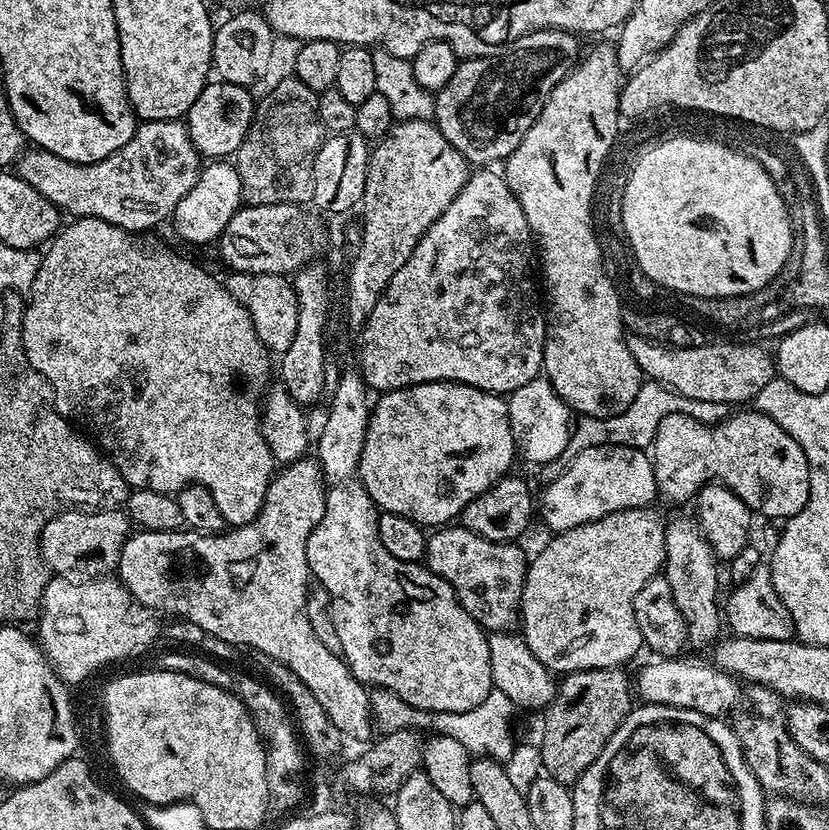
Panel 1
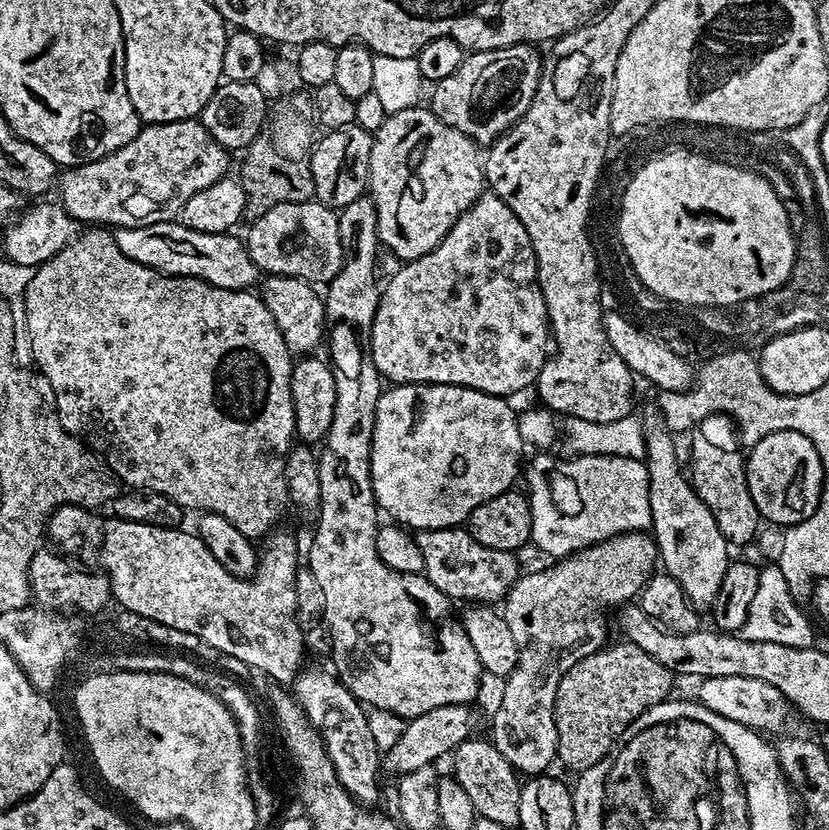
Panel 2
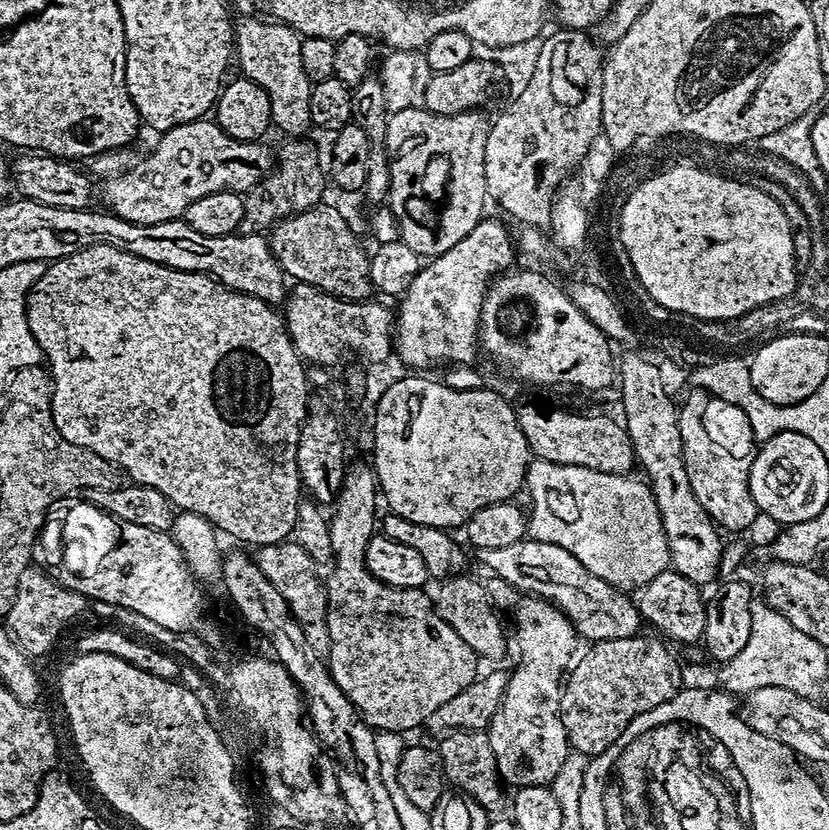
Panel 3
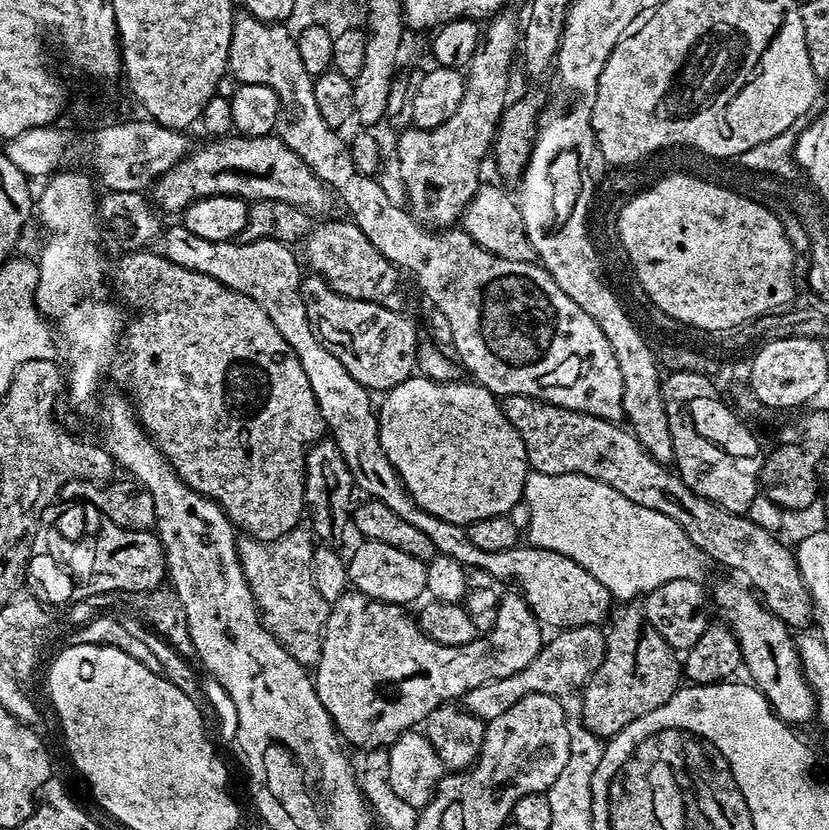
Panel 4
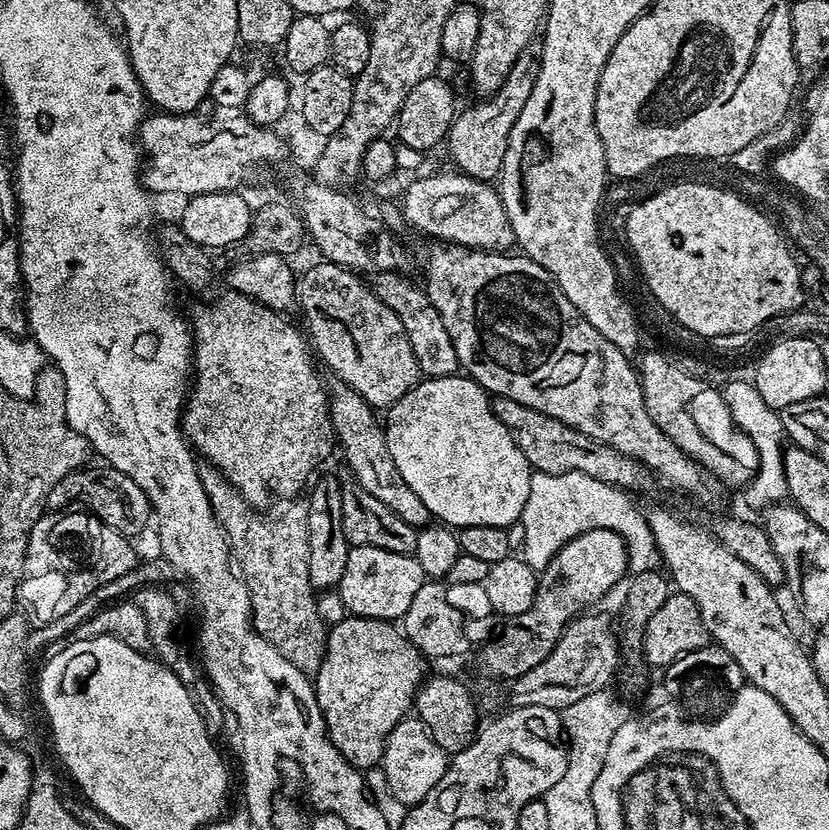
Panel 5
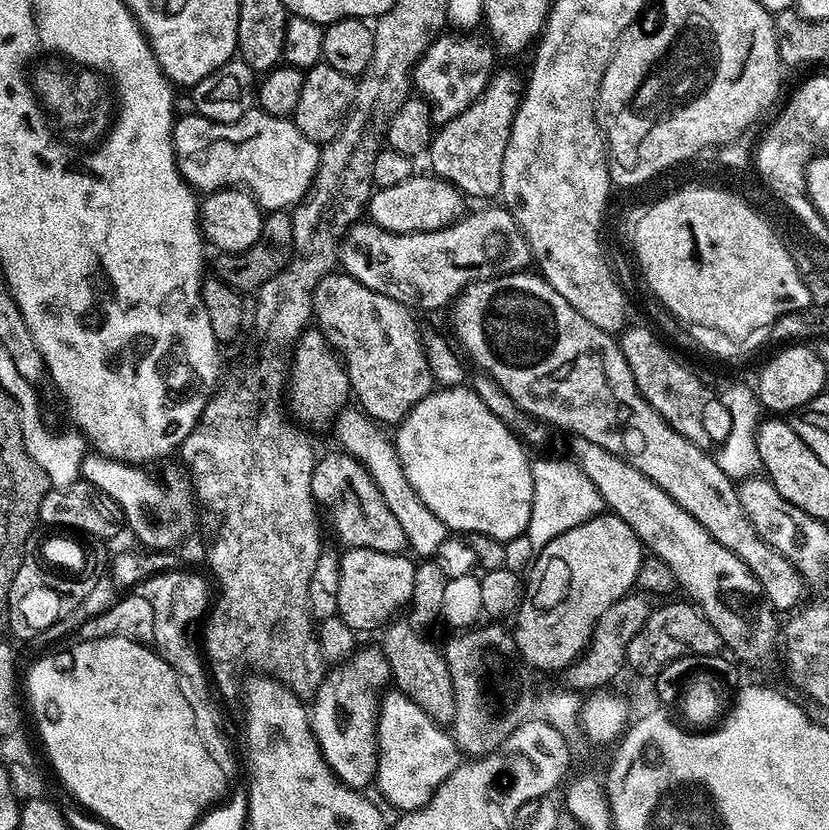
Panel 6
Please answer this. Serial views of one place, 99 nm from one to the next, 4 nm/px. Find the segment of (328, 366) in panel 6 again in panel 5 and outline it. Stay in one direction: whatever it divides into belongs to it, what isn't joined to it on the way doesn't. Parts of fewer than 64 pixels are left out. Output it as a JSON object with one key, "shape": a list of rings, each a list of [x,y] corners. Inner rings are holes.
{"shape":[[[224,290],[224,293],[217,300],[212,300],[209,304],[204,304],[201,308],[194,309],[192,316],[190,312],[190,327],[194,333],[195,372],[182,413],[182,431],[189,445],[201,457],[204,455],[208,459],[205,461],[211,467],[217,468],[239,490],[241,498],[257,510],[267,509],[267,504],[275,496],[281,496],[282,499],[288,500],[291,496],[298,495],[300,491],[303,493],[306,485],[313,479],[312,471],[327,458],[328,452],[334,450],[336,452],[338,448],[337,434],[331,422],[329,393],[326,391],[325,381],[320,381],[320,376],[316,373],[315,366],[312,365],[314,352],[310,347],[309,337],[301,329],[300,333],[287,319],[289,319],[287,315],[276,312],[274,309],[270,309],[266,305],[252,300],[250,296],[244,296],[240,292],[231,290]]]}

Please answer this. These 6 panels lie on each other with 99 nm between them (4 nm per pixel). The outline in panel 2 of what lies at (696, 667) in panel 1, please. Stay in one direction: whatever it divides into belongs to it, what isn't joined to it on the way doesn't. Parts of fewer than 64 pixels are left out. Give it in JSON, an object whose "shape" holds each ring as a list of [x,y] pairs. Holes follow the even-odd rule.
{"shape":[[[727,676],[726,678],[703,678],[697,684],[700,684],[694,693],[697,704],[706,706],[706,710],[714,710],[714,714],[722,714],[722,718],[730,722],[738,722],[747,728],[754,728],[761,734],[787,733],[791,729],[788,727],[798,720],[791,702],[781,692],[774,690],[770,682],[762,682],[758,678]]]}

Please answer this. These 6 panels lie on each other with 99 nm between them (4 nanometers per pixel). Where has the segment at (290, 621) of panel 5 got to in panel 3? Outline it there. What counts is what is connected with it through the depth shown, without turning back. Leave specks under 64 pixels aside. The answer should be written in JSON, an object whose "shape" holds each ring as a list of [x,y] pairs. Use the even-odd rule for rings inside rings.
{"shape":[[[295,542],[270,544],[255,549],[256,565],[266,574],[266,578],[274,580],[274,590],[286,600],[286,606],[292,611],[292,616],[302,626],[310,646],[314,646],[314,654],[321,658],[328,654],[328,589],[322,579],[321,569]],[[285,568],[288,572],[280,572]],[[280,572],[280,573],[276,573]],[[321,572],[321,576],[320,576]]]}

